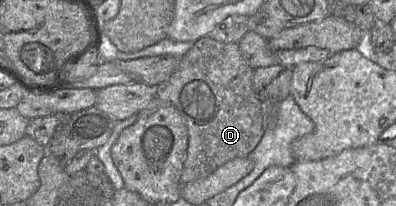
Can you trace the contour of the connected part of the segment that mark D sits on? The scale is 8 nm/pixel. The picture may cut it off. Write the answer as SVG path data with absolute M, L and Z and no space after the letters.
M205 36L197 40L180 59L171 77L155 87L155 97L173 106L188 130L188 149L180 176L181 186L210 175L230 160L247 157L260 142L264 134L263 99L254 90L253 73L254 69L244 60L237 43L223 43Z

